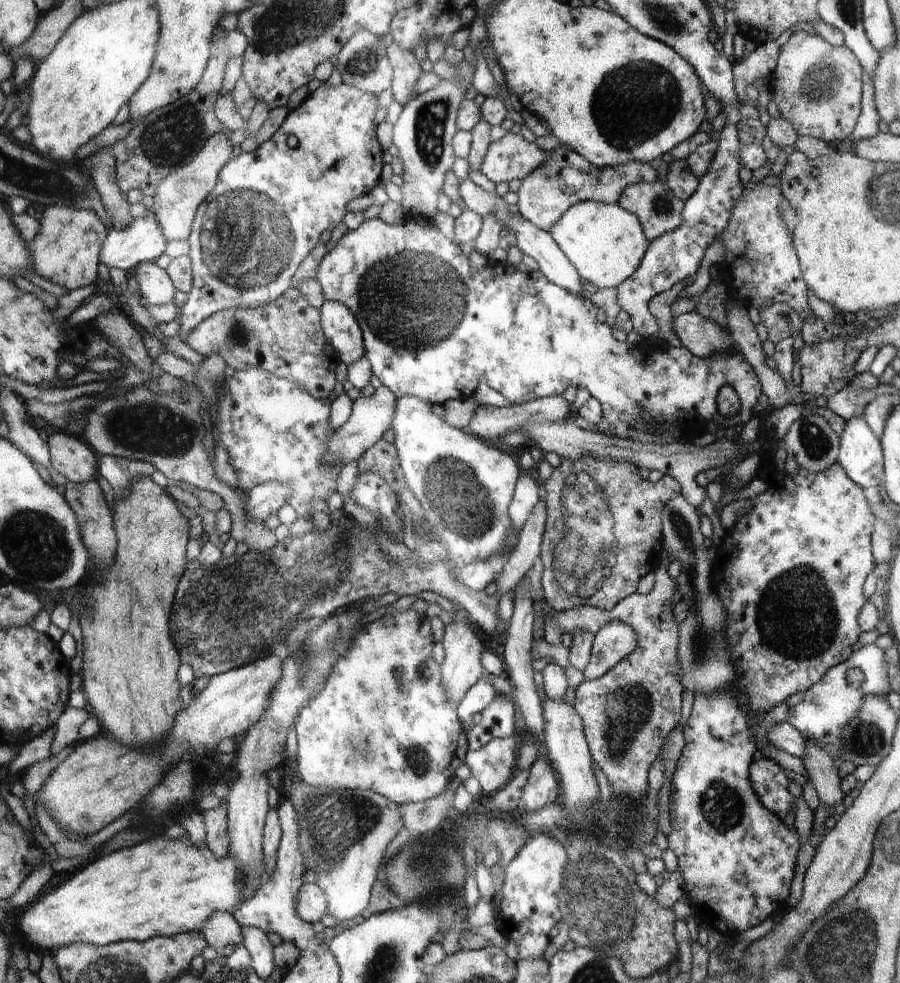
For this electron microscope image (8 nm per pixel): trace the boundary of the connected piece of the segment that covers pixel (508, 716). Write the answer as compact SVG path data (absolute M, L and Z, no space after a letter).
M496 693L494 700L480 714L480 722L470 727L470 750L478 750L494 738L514 737L516 710L512 700Z

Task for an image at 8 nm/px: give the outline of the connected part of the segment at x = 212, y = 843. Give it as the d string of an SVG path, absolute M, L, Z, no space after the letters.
M228 798L222 800L219 808L204 812L207 824L207 845L214 856L228 858L231 856L232 838L229 830L229 804Z

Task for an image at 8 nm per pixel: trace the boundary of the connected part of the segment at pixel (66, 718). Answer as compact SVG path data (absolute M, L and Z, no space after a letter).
M69 707L65 714L60 718L58 734L54 747L52 748L53 755L57 755L64 748L79 744L84 739L82 738L82 726L88 722L92 712L90 708L76 709Z

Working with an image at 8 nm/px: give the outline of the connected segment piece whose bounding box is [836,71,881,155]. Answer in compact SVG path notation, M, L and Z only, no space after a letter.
M865 71L863 74L861 114L850 136L836 144L837 152L840 154L856 155L856 148L854 146L860 140L868 140L868 138L874 138L874 136L880 134L879 123L881 119L878 110L876 110L876 104L874 104L874 84Z

